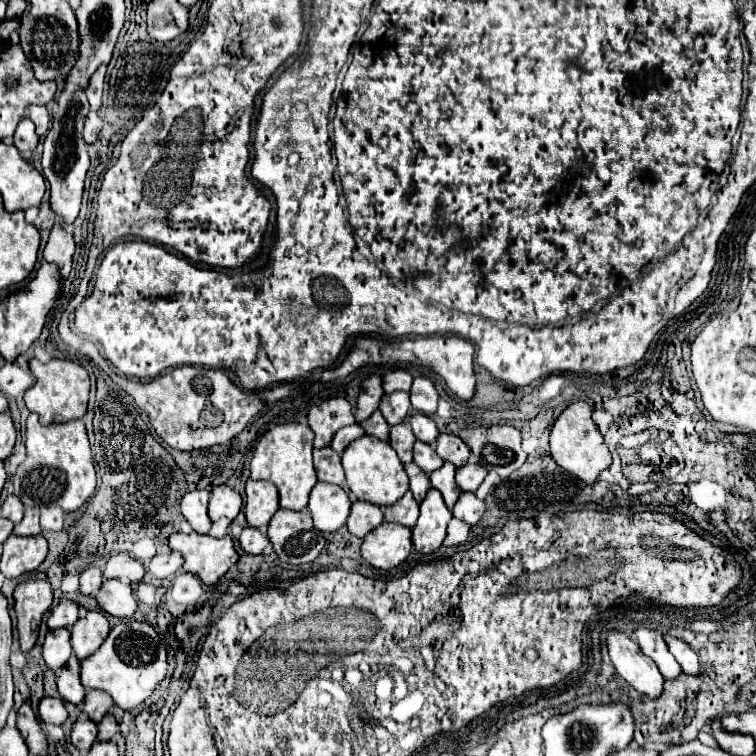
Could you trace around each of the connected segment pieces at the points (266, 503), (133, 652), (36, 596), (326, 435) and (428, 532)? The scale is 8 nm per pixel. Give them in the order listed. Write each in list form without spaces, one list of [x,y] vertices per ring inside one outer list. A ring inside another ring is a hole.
[[[246,481],[244,513],[250,527],[264,529],[278,511],[278,489],[270,481]]]
[[[124,619],[116,625],[96,653],[80,661],[80,681],[84,689],[100,689],[108,693],[120,709],[134,709],[144,703],[146,697],[166,677],[168,649],[164,639],[146,621]]]
[[[38,579],[24,581],[16,587],[14,601],[16,601],[14,609],[18,619],[20,649],[28,653],[38,639],[40,621],[52,605],[52,587],[48,581],[38,581]]]
[[[342,397],[326,399],[308,411],[308,425],[316,435],[316,439],[314,439],[316,449],[328,447],[334,433],[352,423],[356,423],[356,419],[352,415],[352,407]]]
[[[430,489],[420,503],[420,517],[416,527],[412,529],[412,545],[418,553],[432,553],[436,551],[444,537],[446,537],[446,525],[452,519],[450,509],[444,505],[440,491]]]

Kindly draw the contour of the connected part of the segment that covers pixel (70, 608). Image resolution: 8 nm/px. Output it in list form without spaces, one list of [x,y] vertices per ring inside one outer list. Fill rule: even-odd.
[[[62,601],[62,603],[58,603],[58,605],[50,611],[46,625],[48,625],[48,629],[52,629],[52,631],[54,631],[54,629],[60,629],[60,627],[70,629],[76,621],[78,621],[78,605],[72,603],[72,601]]]

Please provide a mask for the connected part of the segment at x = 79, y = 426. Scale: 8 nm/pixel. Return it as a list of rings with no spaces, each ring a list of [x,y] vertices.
[[[30,413],[26,419],[26,459],[18,465],[12,483],[14,495],[26,507],[42,507],[56,503],[64,511],[76,511],[96,491],[96,473],[92,465],[92,451],[82,419],[68,423],[40,425],[38,415]]]

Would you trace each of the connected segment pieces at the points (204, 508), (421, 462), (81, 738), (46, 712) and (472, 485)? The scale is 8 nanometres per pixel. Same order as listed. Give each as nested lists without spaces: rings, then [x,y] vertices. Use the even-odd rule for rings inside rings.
[[[190,491],[182,497],[180,511],[196,533],[210,531],[212,523],[208,519],[208,497],[210,497],[208,491]]]
[[[416,441],[416,443],[414,443],[414,463],[416,463],[420,469],[424,469],[424,473],[430,475],[432,471],[440,469],[444,461],[438,457],[438,453],[434,451],[432,445],[426,445],[426,443],[422,443],[422,441]]]
[[[80,717],[74,725],[72,725],[72,733],[70,733],[70,739],[72,739],[72,745],[76,749],[80,749],[82,753],[90,751],[90,747],[94,745],[96,741],[96,725],[86,719],[86,717]]]
[[[44,697],[44,699],[40,701],[40,705],[38,705],[38,715],[40,715],[40,719],[42,719],[46,725],[48,725],[48,723],[52,723],[52,725],[62,725],[62,723],[66,721],[66,717],[68,717],[62,699],[54,699],[54,697]]]
[[[466,463],[464,467],[456,469],[456,483],[462,491],[476,491],[478,485],[484,481],[486,469],[478,463]]]

